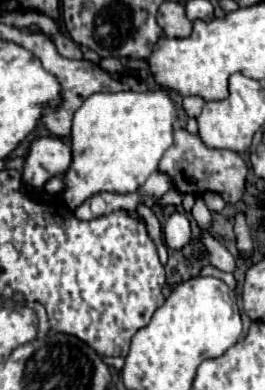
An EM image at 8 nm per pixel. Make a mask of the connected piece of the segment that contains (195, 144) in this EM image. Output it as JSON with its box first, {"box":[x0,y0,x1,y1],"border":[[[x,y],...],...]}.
{"box":[160,129,248,203],"border":[[[176,129],[174,145],[160,159],[160,171],[168,173],[176,189],[182,193],[196,195],[196,193],[216,191],[224,197],[226,203],[236,203],[244,193],[244,181],[246,181],[248,167],[238,153],[224,151],[224,149],[210,149],[202,143],[198,135],[190,135],[186,129]]]}

